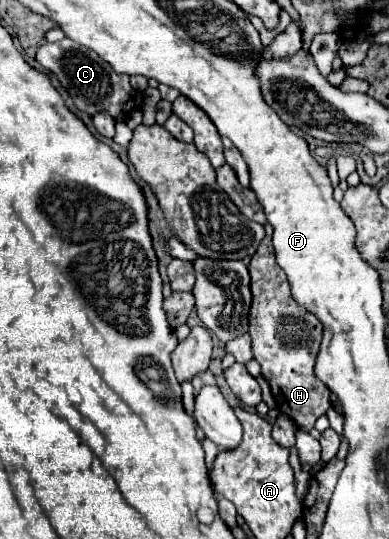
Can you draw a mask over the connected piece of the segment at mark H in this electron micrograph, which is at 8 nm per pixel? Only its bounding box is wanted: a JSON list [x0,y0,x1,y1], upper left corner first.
[248,236,332,432]

